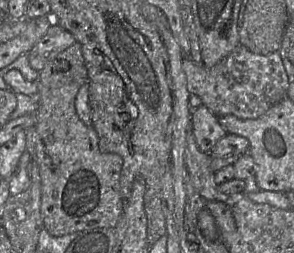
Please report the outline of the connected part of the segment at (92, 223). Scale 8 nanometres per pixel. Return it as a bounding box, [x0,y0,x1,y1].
[34,41,124,237]

